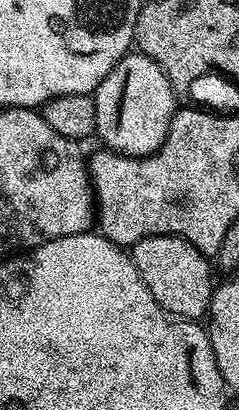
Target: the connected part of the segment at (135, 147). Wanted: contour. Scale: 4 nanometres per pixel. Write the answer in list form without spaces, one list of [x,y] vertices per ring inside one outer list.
[[[138,50],[128,52],[109,70],[93,95],[97,106],[95,131],[108,149],[125,152],[128,156],[150,156],[163,145],[177,111],[177,89],[153,57]]]

